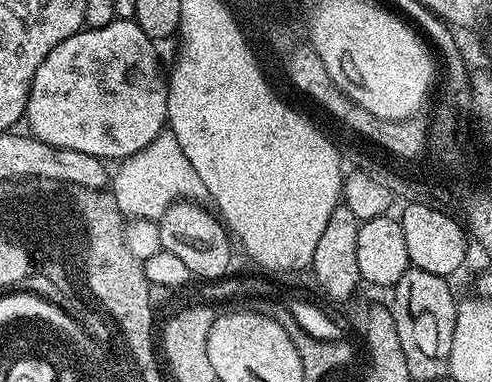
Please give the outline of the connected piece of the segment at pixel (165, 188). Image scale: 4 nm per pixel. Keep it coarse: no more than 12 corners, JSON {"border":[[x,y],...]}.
{"border":[[169,129],[124,158],[111,192],[128,218],[210,200]]}

